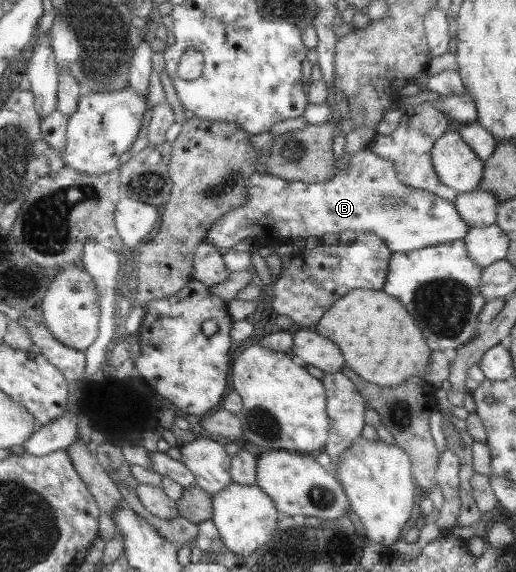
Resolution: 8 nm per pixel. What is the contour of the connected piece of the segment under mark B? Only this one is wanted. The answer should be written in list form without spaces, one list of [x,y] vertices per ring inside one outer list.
[[[367,146],[354,153],[345,152],[340,159],[336,159],[336,173],[328,181],[286,181],[272,174],[256,172],[248,177],[248,183],[249,201],[216,221],[204,240],[221,252],[233,250],[234,245],[246,238],[252,238],[252,243],[256,247],[264,246],[273,250],[283,244],[291,245],[300,238],[316,242],[330,233],[339,235],[344,230],[350,229],[357,235],[376,233],[384,244],[388,244],[393,253],[408,252],[463,239],[471,229],[460,213],[457,213],[453,201],[445,201],[442,197],[424,189],[403,185],[403,182],[396,177],[392,161],[378,157]]]

